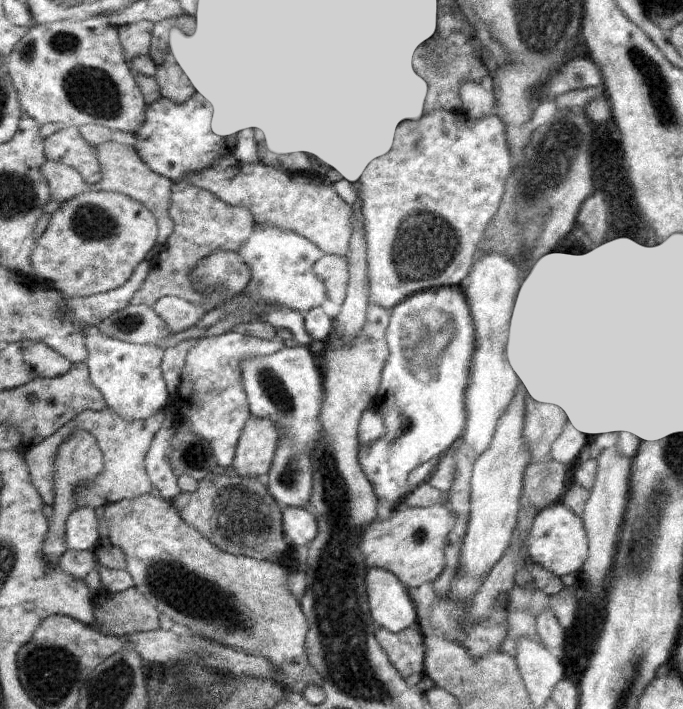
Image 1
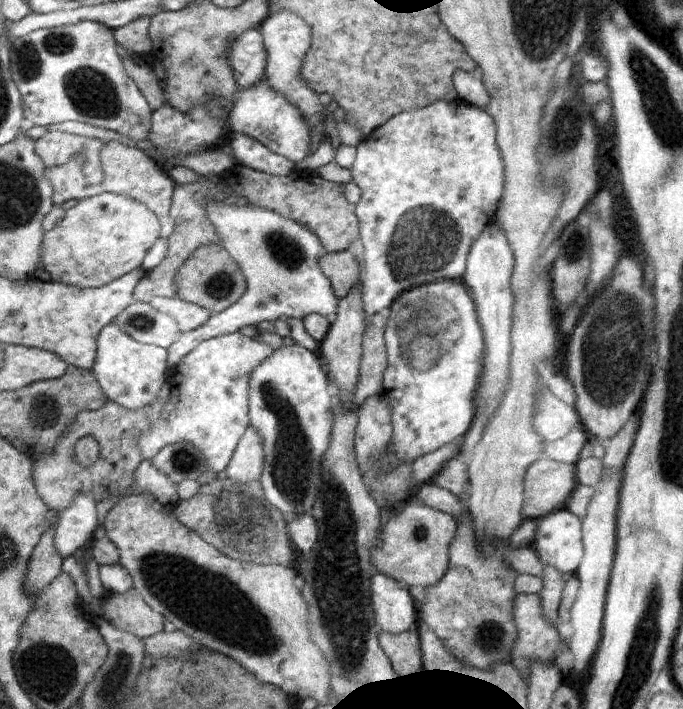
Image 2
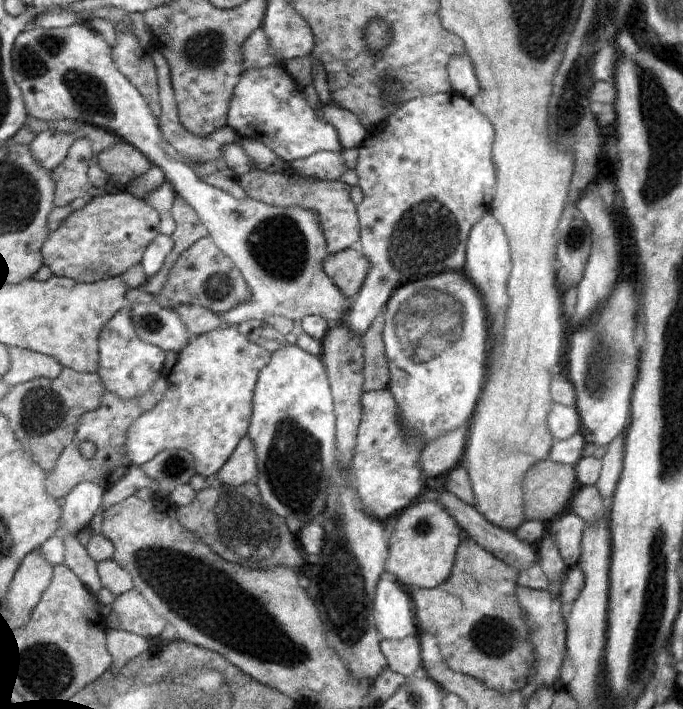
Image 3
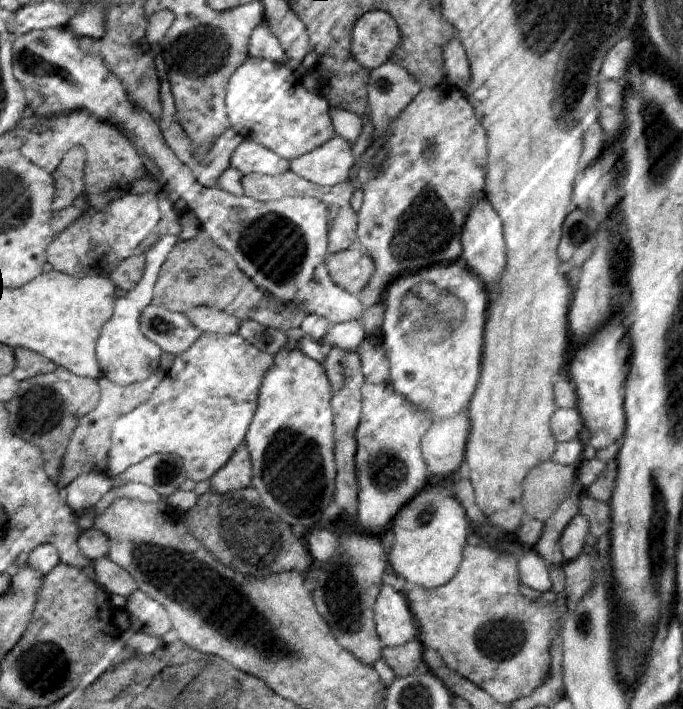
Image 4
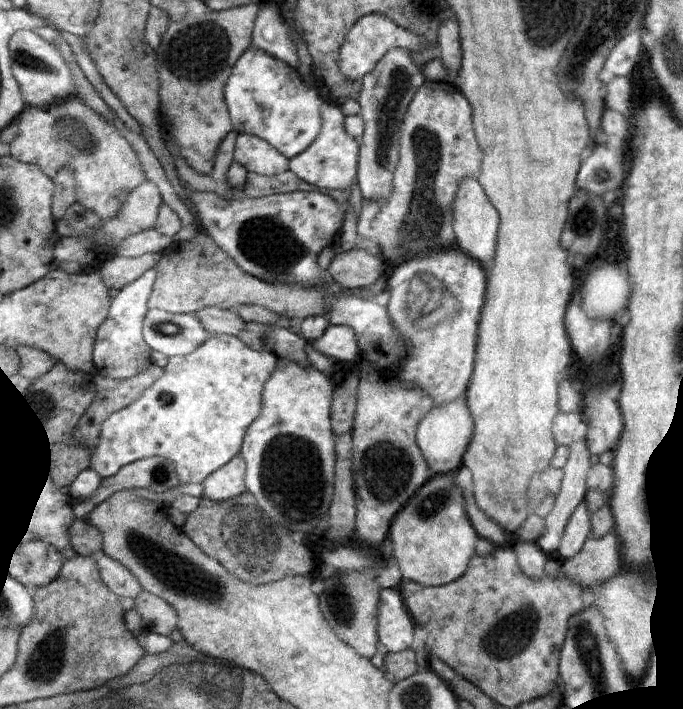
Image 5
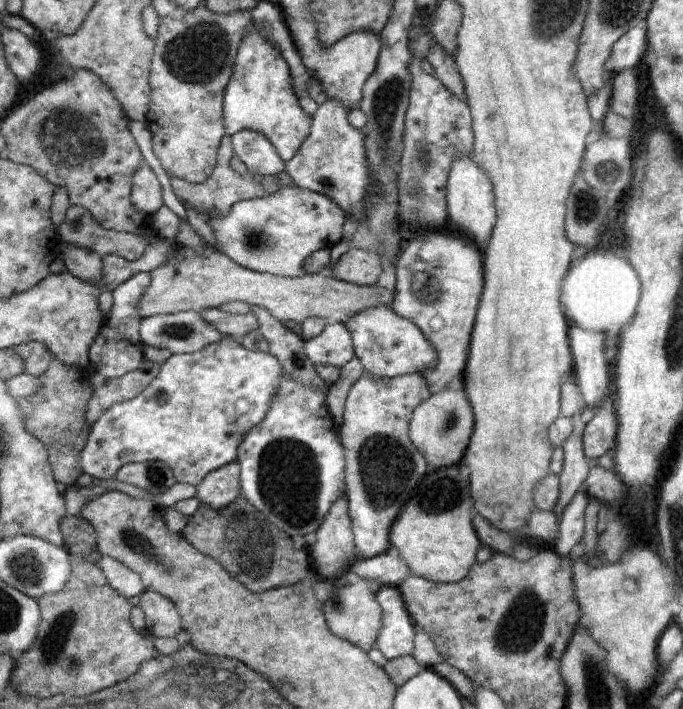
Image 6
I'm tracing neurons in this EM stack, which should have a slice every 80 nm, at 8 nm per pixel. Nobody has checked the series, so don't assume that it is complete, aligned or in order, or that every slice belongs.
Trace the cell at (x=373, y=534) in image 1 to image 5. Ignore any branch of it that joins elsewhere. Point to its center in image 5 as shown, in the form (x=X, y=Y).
(x=434, y=543)

